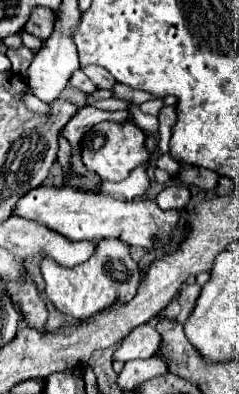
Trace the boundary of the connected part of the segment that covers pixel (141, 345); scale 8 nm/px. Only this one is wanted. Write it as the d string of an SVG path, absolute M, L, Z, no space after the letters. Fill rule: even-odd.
M138 326L114 350L114 360L150 358L158 350L158 344L160 344L160 334L156 332L154 326Z

